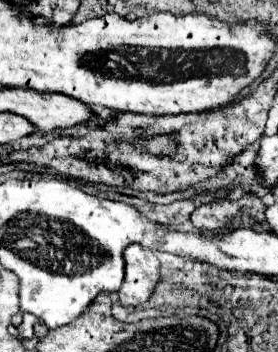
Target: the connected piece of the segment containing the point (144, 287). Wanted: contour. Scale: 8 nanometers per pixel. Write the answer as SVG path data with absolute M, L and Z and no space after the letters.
M127 246L125 250L125 280L119 290L123 306L141 306L153 292L159 280L159 260L143 246Z

